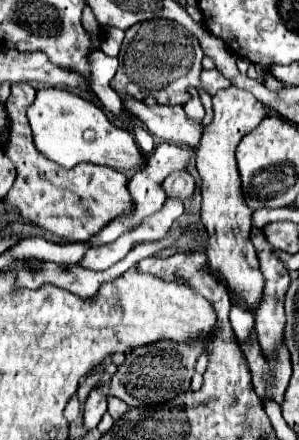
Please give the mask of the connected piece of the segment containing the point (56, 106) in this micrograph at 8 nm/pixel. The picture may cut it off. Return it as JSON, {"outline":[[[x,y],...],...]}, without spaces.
{"outline":[[[52,86],[38,88],[36,98],[28,106],[26,116],[32,126],[32,138],[36,150],[40,150],[40,154],[56,162],[58,166],[70,170],[76,164],[90,162],[90,164],[110,166],[120,172],[144,168],[144,158],[140,156],[134,138],[126,130],[116,128],[98,106],[68,90],[60,90]]]}

